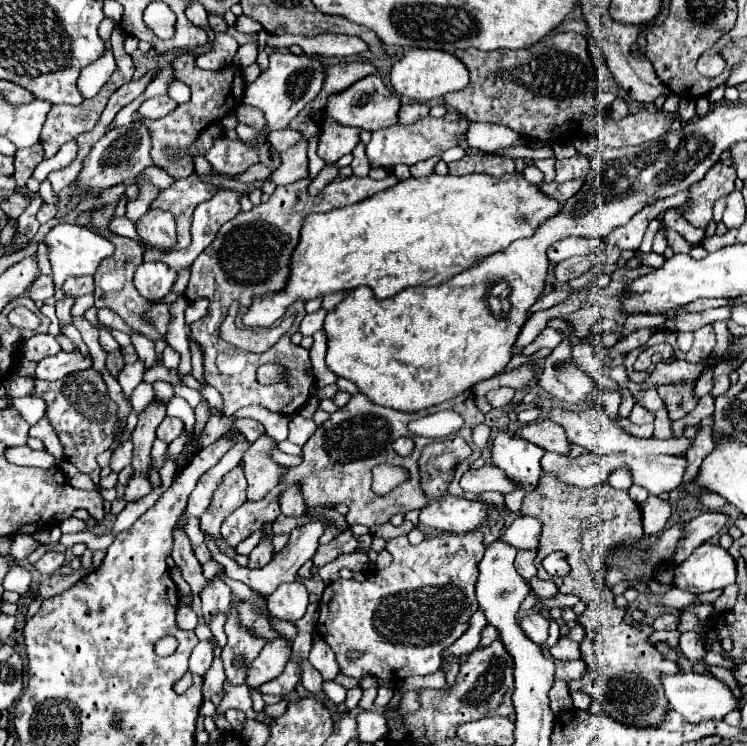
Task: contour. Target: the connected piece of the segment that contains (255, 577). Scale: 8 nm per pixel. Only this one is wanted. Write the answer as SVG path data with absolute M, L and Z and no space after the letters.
M311 521L311 523L307 523L307 525L301 525L301 527L293 529L293 531L291 531L291 537L289 537L289 543L287 543L287 545L285 545L285 547L283 547L275 557L273 557L273 561L271 561L269 565L265 565L265 567L261 567L261 569L241 567L235 559L231 559L231 557L219 553L219 547L217 547L214 541L210 541L212 538L209 535L204 535L204 541L207 543L207 547L209 547L213 559L225 565L225 573L227 573L227 577L231 577L231 579L239 579L239 581L245 581L253 591L257 591L259 595L267 597L267 595L271 595L271 593L273 593L281 583L295 581L297 569L299 569L307 559L311 559L311 557L315 555L317 547L319 547L319 537L321 537L321 535L323 535L323 523L321 523L321 521Z

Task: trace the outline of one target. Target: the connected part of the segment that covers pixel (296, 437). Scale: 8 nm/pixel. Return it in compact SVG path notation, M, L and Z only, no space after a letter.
M299 415L299 417L295 417L295 419L291 421L289 441L293 441L293 443L297 443L297 445L303 447L303 443L315 433L315 429L317 429L317 425L313 423L313 419L303 419L303 417Z

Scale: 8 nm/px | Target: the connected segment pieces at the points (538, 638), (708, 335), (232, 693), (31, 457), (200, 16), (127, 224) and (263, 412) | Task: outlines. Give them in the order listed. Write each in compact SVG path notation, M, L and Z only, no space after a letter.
M539 613L525 615L521 619L521 629L525 629L525 635L529 635L529 639L533 639L533 643L537 645L543 645L549 637L549 621Z
M705 325L695 331L695 341L693 341L691 351L687 353L675 351L675 357L689 361L689 363L701 363L701 359L705 359L705 355L713 351L713 345L715 345L715 331L711 325Z
M225 683L225 691L227 695L223 697L221 705L219 705L219 713L223 715L227 709L231 707L237 707L245 713L248 719L257 720L259 722L269 725L272 723L273 719L267 716L265 713L256 713L252 708L250 708L251 693L248 685L239 685L239 687L231 687L229 683Z
M27 445L5 449L5 459L9 459L9 463L13 465L27 465L27 467L41 467L41 469L49 469L55 465L55 459L51 453L33 451Z
M191 2L186 9L186 16L191 23L197 23L197 26L203 28L207 33L209 44L213 43L215 35L208 24L208 12L199 2Z
M113 217L111 223L109 223L109 231L115 233L115 235L123 235L123 237L129 237L129 239L137 241L137 233L133 229L133 221L129 221L127 217Z
M250 405L237 411L233 418L250 417L259 421L265 432L273 437L277 443L286 440L289 421L283 415L272 413L259 405Z

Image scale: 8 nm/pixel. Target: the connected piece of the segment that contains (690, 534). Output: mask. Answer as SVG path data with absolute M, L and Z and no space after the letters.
M705 511L699 517L691 519L685 525L685 537L681 541L681 547L675 553L675 563L677 565L683 563L695 547L699 547L703 541L719 535L727 523L729 523L729 515L719 513L719 511Z

